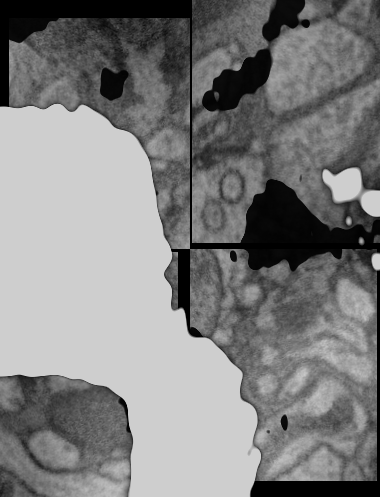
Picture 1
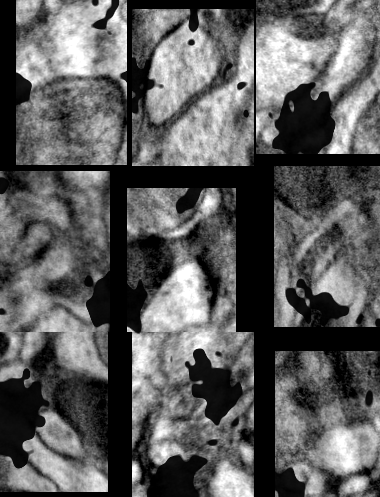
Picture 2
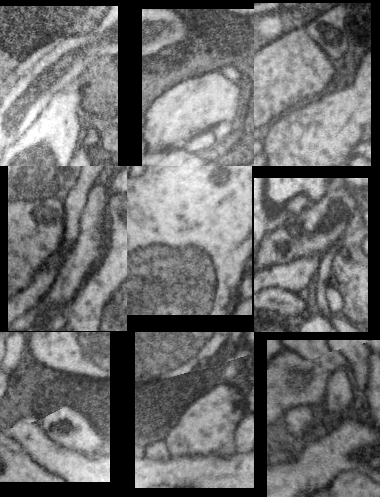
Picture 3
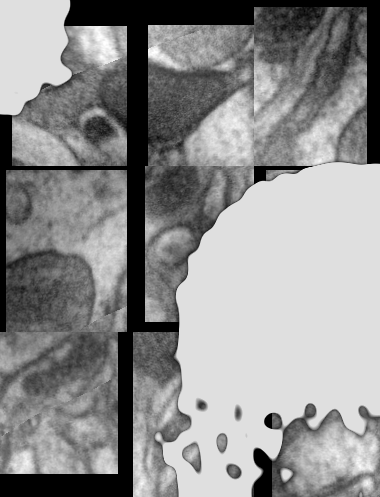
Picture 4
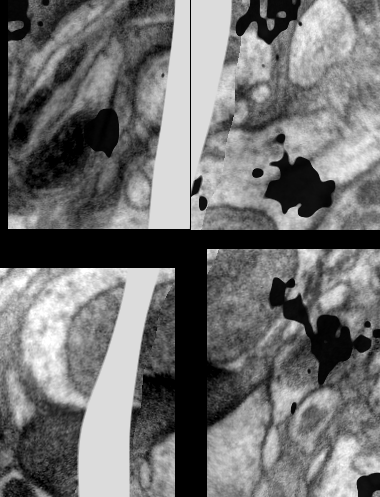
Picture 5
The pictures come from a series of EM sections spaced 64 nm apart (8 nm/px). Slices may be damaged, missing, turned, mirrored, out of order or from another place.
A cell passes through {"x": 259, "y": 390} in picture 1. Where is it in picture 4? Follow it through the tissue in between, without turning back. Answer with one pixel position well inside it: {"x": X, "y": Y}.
{"x": 175, "y": 245}

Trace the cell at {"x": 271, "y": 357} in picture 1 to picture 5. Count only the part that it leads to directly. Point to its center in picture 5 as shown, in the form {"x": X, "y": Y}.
{"x": 336, "y": 298}

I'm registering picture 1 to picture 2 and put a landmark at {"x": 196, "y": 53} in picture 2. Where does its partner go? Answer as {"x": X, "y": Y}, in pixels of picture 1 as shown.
{"x": 338, "y": 52}

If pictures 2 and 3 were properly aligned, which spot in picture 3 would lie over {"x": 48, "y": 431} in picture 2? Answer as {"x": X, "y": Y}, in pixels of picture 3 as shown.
{"x": 57, "y": 427}

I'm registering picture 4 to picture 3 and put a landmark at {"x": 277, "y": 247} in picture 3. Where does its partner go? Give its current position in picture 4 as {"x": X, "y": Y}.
{"x": 28, "y": 382}

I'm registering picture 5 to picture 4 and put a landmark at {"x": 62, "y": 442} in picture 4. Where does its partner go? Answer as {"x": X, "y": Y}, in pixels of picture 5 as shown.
{"x": 374, "y": 279}

